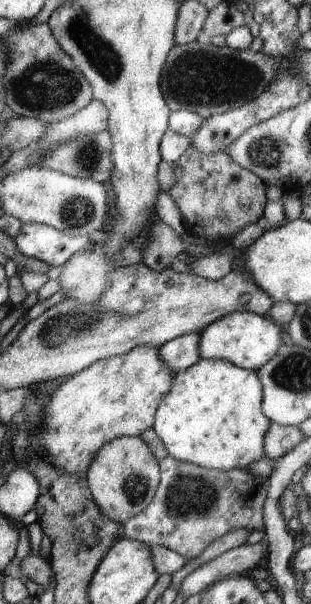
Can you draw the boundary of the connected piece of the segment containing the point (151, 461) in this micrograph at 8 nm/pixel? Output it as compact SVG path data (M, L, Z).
M139 436L117 437L93 459L87 472L88 489L100 511L123 527L152 503L160 486L159 467L157 459Z

